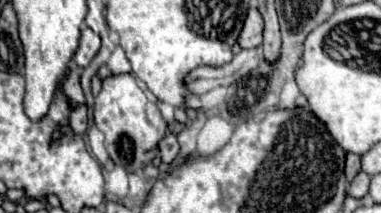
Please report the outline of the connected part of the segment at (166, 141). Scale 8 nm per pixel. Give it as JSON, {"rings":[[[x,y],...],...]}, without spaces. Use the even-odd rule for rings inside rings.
{"rings":[[[168,133],[168,135],[158,143],[158,147],[160,147],[160,157],[162,157],[164,163],[172,163],[172,161],[178,157],[178,153],[180,153],[178,139],[176,139],[172,133]]]}

